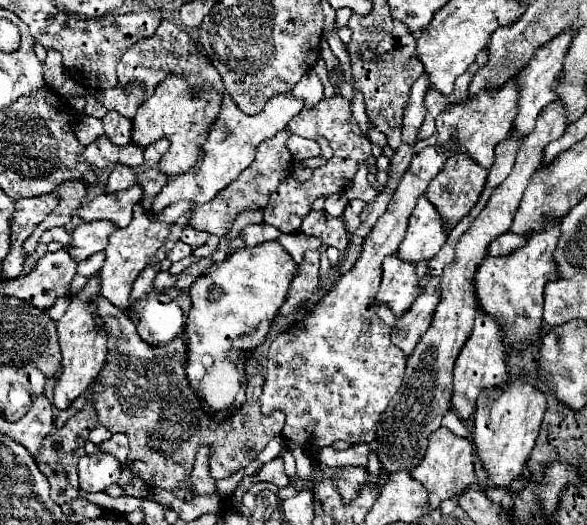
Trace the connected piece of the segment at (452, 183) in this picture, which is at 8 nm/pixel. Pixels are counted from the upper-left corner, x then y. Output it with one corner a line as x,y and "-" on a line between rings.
455,153
447,159
441,173
429,183
429,189
427,189
427,195
437,205
437,211
443,215
443,221
447,223
447,227
455,227
453,223
455,221
459,223
459,219
467,215
467,211
471,211
471,207
477,203
483,191
485,179
487,179
487,169
483,169
471,155

